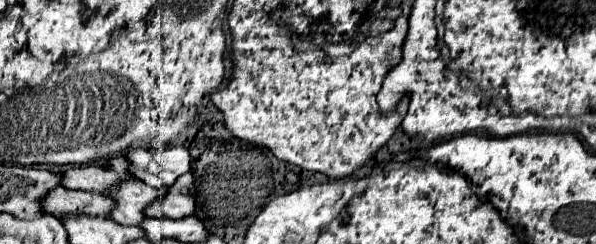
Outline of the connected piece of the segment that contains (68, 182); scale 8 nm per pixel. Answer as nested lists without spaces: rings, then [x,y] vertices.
[[[112,157],[104,165],[80,165],[62,171],[60,183],[66,189],[84,189],[106,193],[114,183],[120,183],[124,177],[130,177],[126,171],[124,157]]]

